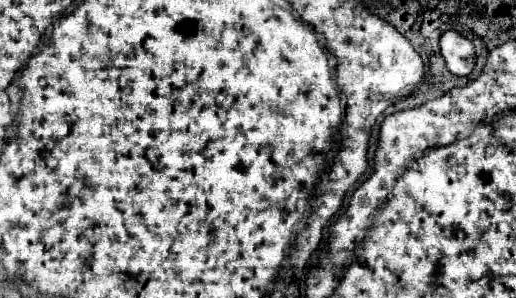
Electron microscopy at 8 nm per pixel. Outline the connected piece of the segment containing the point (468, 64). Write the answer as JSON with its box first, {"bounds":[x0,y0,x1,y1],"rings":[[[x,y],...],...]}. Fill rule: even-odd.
{"bounds":[440,30,476,76],"rings":[[[448,30],[440,36],[440,50],[446,60],[446,66],[456,76],[468,76],[476,64],[476,52],[470,40],[462,34]]]}

